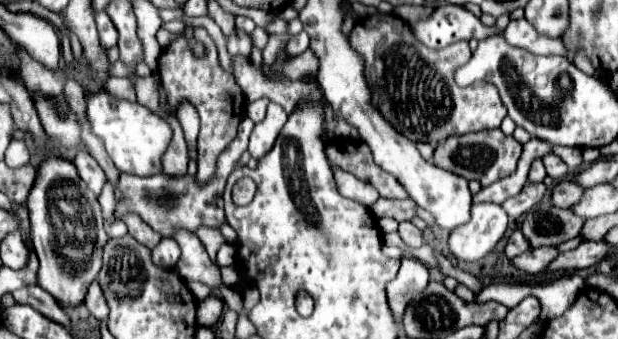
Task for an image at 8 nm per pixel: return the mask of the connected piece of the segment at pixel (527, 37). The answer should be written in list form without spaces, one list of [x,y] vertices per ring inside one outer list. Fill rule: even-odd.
[[[519,19],[519,21],[511,21],[507,25],[507,29],[503,31],[503,37],[509,45],[519,47],[519,49],[527,49],[529,53],[535,55],[569,55],[567,47],[563,45],[561,39],[549,39],[549,37],[541,37],[529,23],[527,19]]]

